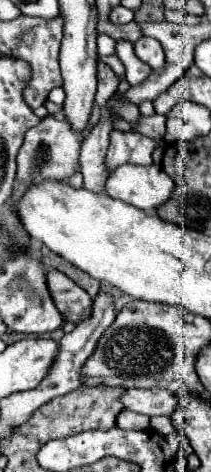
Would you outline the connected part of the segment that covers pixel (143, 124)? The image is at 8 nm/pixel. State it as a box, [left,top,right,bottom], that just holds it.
[134,115,166,139]

